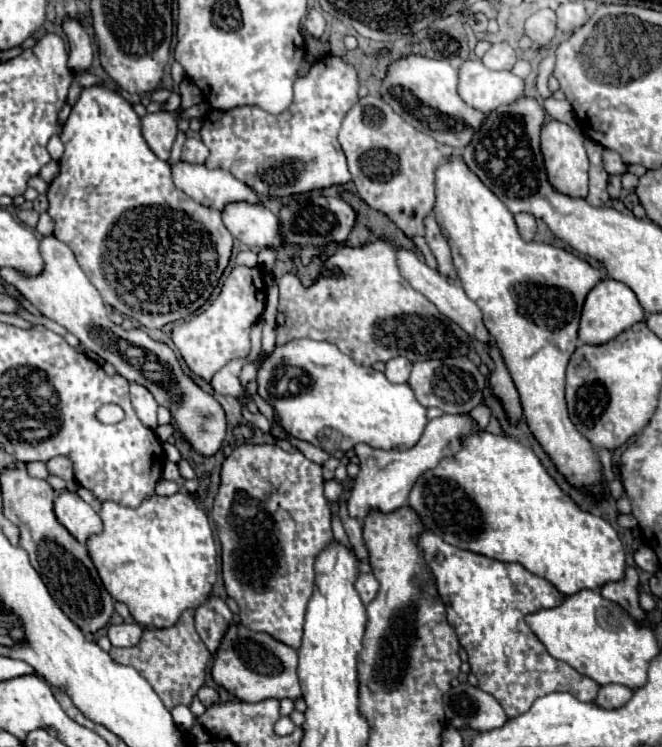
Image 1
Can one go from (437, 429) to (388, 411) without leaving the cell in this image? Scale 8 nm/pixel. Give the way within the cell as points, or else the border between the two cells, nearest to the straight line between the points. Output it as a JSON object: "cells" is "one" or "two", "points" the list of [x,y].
{"cells":"two","points":[[354,449],[360,444],[367,444],[369,447],[384,450],[409,449],[421,438],[428,420]]}

